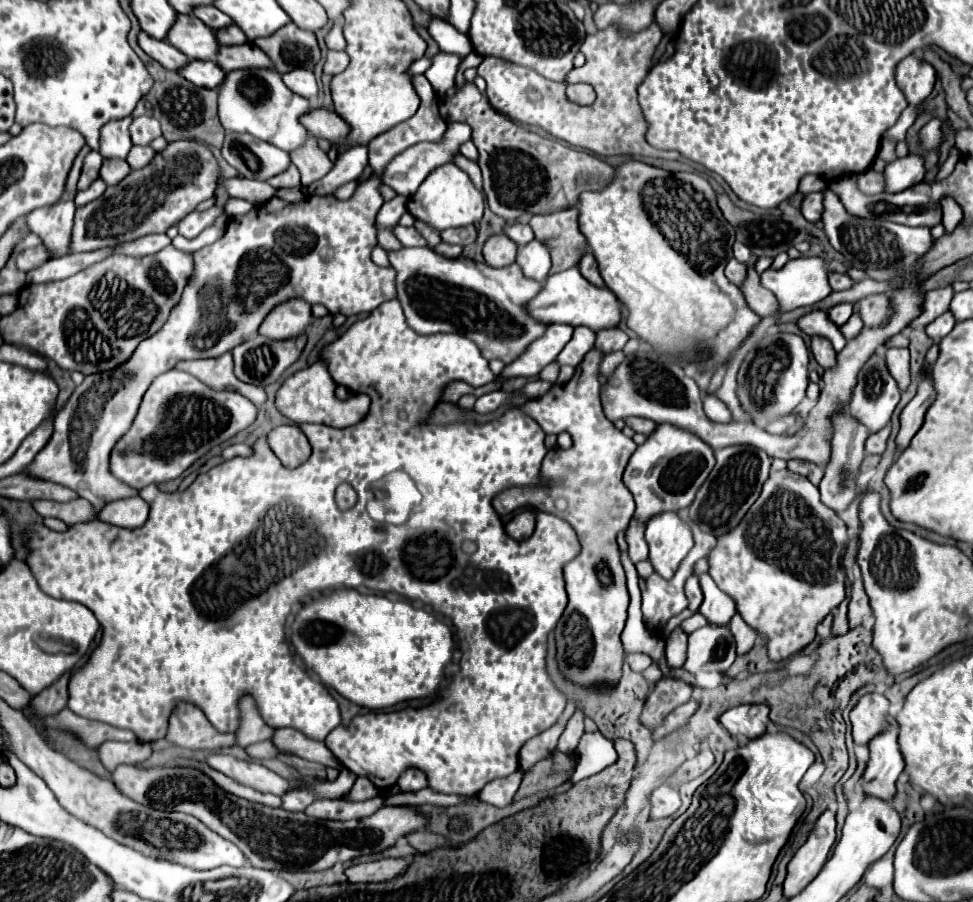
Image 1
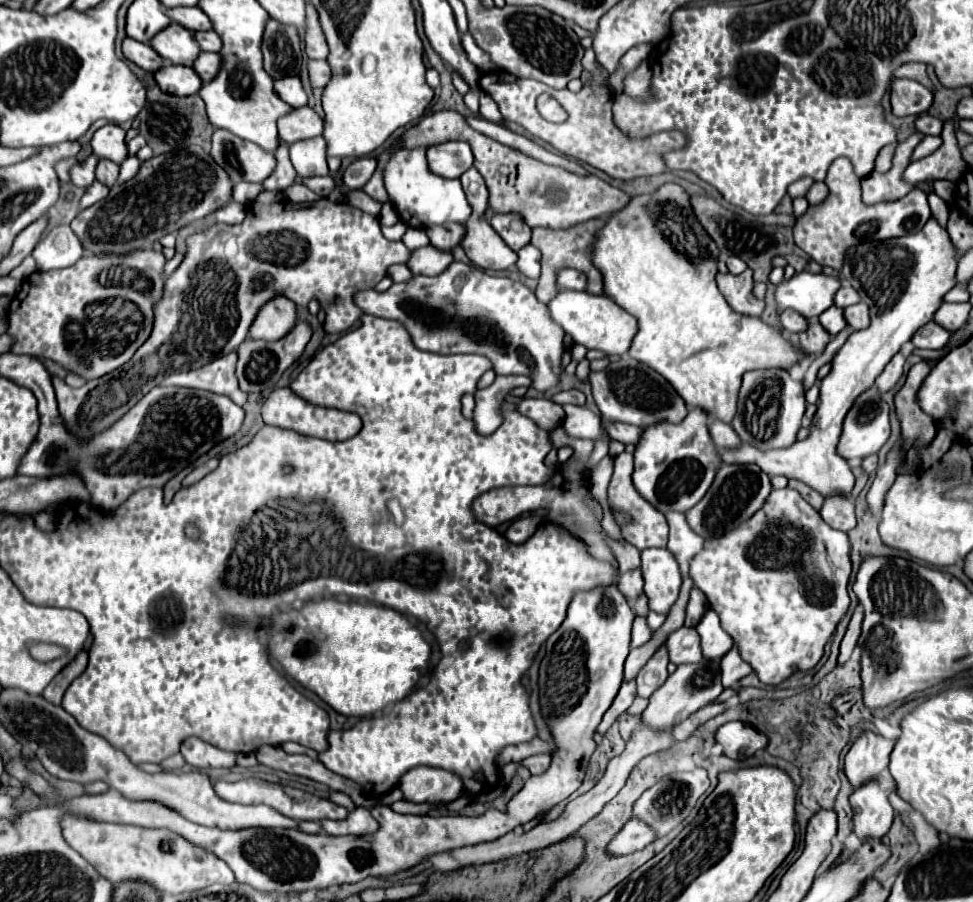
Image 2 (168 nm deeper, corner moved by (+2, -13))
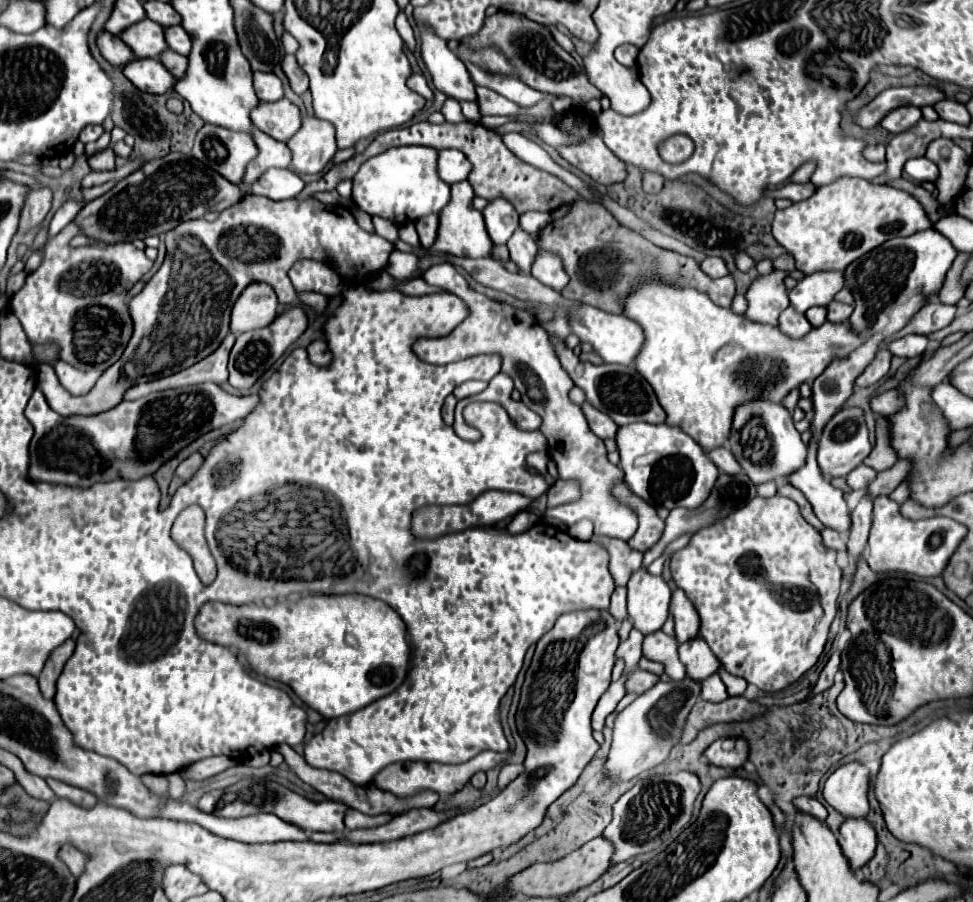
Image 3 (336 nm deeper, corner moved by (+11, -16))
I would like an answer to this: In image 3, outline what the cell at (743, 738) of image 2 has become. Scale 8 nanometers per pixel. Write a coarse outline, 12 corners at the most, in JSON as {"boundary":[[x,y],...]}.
{"boundary":[[731,738],[733,746],[715,740],[705,756],[711,764],[739,768],[749,758],[745,738]]}

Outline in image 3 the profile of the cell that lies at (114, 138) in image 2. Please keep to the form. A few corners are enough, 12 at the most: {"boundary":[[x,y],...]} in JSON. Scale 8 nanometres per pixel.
{"boundary":[[103,126],[81,130],[79,140],[83,144],[95,142],[103,132]]}

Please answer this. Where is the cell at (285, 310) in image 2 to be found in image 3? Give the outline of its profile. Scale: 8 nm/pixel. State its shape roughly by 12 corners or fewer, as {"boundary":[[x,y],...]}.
{"boundary":[[251,284],[231,316],[235,336],[269,326],[279,302],[269,284]]}

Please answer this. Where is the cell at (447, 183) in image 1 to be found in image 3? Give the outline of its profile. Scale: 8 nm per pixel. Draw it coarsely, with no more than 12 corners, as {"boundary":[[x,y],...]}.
{"boundary":[[397,146],[353,176],[353,200],[401,226],[451,200],[437,152]]}

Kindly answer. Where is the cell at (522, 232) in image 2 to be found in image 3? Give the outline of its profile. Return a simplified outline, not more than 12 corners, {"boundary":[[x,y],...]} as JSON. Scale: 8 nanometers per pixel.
{"boundary":[[507,200],[489,202],[483,218],[493,244],[507,244],[519,214]]}

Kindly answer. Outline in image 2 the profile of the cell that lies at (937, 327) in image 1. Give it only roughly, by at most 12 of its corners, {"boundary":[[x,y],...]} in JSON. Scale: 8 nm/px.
{"boundary":[[930,321],[910,341],[916,349],[942,349],[950,333]]}

